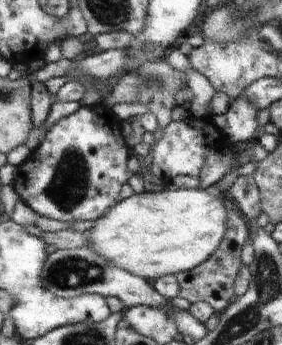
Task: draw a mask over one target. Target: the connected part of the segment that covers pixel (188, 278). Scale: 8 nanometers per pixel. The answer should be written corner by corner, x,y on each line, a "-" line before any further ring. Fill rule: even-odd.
228,195
223,196
222,200
228,213
228,225
221,244
203,264
199,264
189,271
175,274
177,283
180,285
179,297
185,298
185,301
190,303
205,302
217,313
224,312
225,307
229,307
229,303
231,303
233,281
235,281
235,275
241,271
241,247
249,235
245,223
237,215
240,211
236,203

